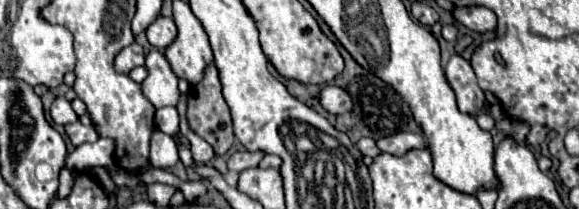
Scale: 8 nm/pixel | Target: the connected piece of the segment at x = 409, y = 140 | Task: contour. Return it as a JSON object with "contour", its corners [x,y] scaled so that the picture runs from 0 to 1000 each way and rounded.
{"contour":[[[680,636],[674,656],[663,656],[653,675],[653,703],[663,732],[677,732],[677,742],[698,742],[708,713],[732,713],[736,675],[729,646],[722,636]]]}

